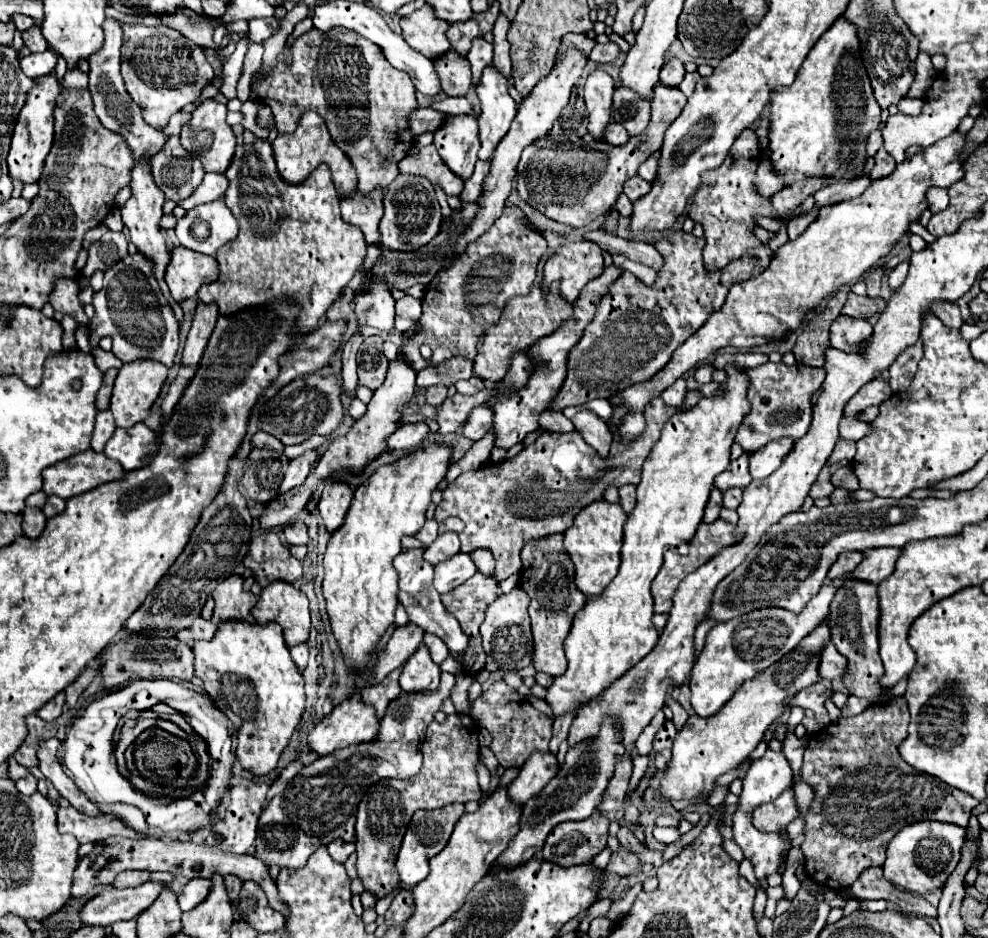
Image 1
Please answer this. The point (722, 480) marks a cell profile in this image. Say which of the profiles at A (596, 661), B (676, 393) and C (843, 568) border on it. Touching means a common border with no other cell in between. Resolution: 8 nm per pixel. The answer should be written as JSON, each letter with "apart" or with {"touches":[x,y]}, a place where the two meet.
{"A":{"touches":[720,472]},"B":"apart","C":"apart"}

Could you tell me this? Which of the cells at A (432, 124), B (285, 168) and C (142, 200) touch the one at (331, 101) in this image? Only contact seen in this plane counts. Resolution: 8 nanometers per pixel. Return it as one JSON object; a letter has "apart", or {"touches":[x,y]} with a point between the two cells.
{"A":{"touches":[407,123]},"B":{"touches":[332,139]},"C":"apart"}

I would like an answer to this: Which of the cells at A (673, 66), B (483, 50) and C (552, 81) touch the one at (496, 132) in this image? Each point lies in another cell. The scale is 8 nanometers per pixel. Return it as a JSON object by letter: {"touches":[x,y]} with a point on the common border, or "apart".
{"A":"apart","B":{"touches":[481,73]},"C":{"touches":[506,132]}}

